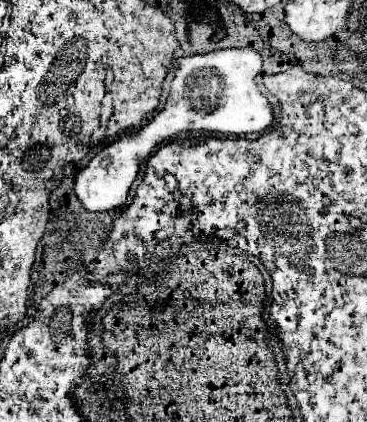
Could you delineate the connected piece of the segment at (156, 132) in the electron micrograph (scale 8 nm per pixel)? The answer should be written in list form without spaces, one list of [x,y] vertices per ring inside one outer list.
[[[226,48],[208,54],[180,58],[180,70],[172,80],[166,106],[138,132],[124,134],[100,150],[86,168],[76,174],[74,192],[90,212],[104,212],[126,204],[128,190],[140,172],[140,162],[152,150],[184,130],[208,130],[226,136],[260,134],[274,124],[274,108],[260,92],[256,76],[262,70],[262,56],[254,48]]]

